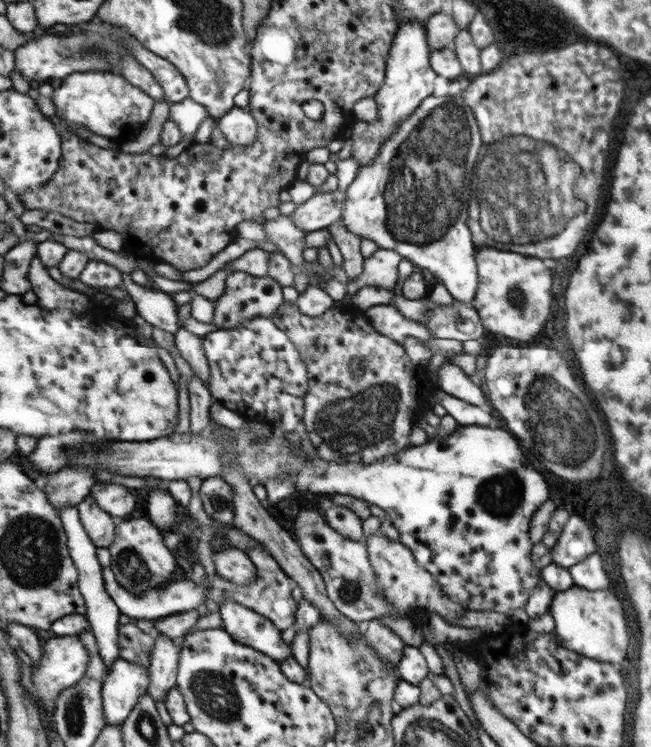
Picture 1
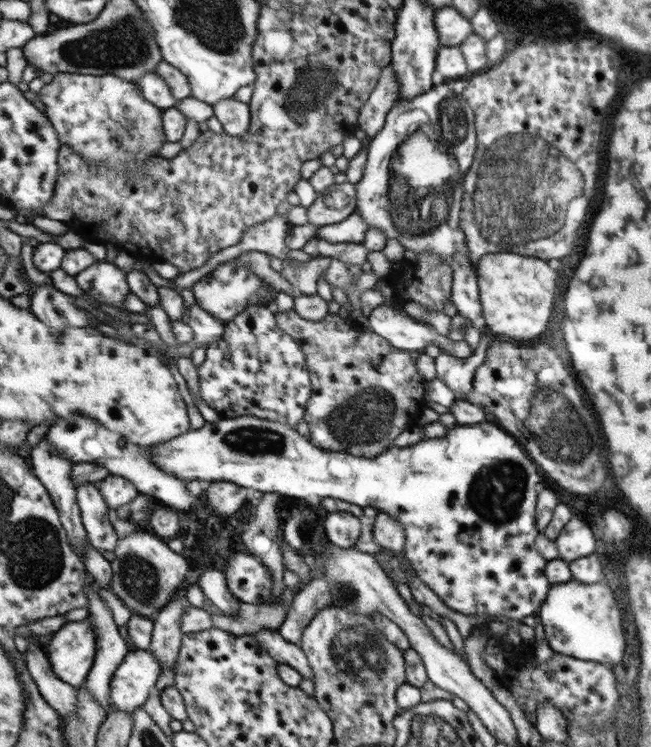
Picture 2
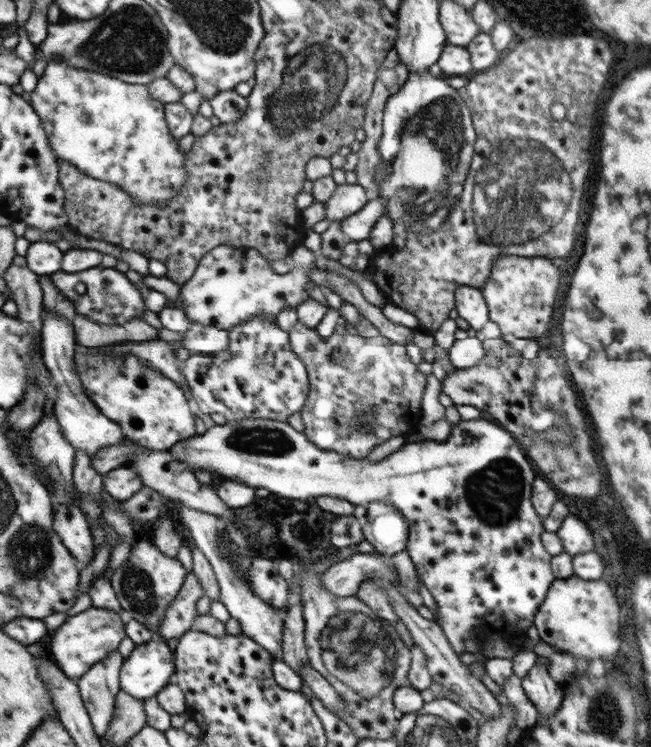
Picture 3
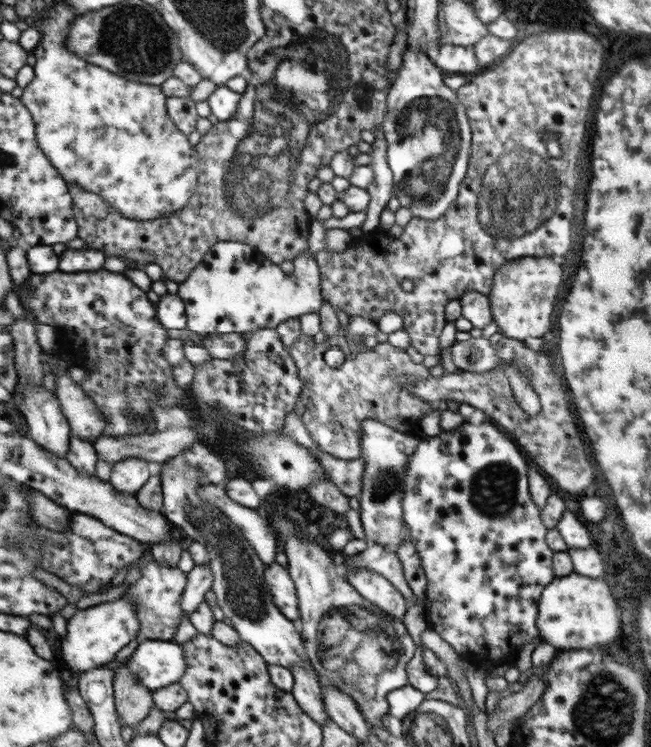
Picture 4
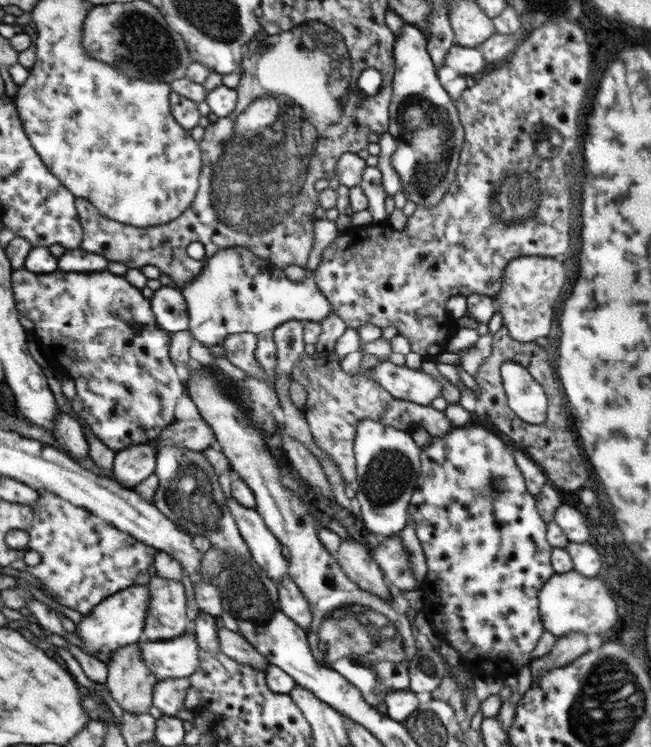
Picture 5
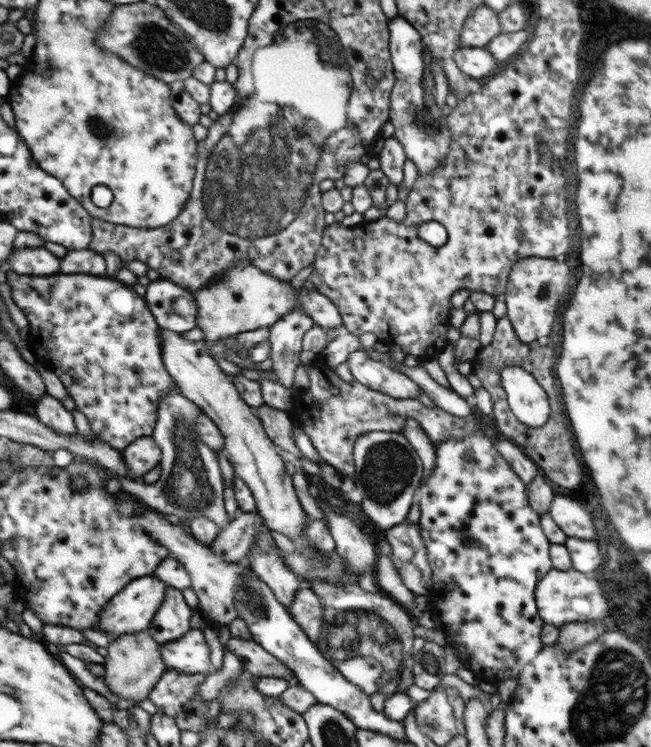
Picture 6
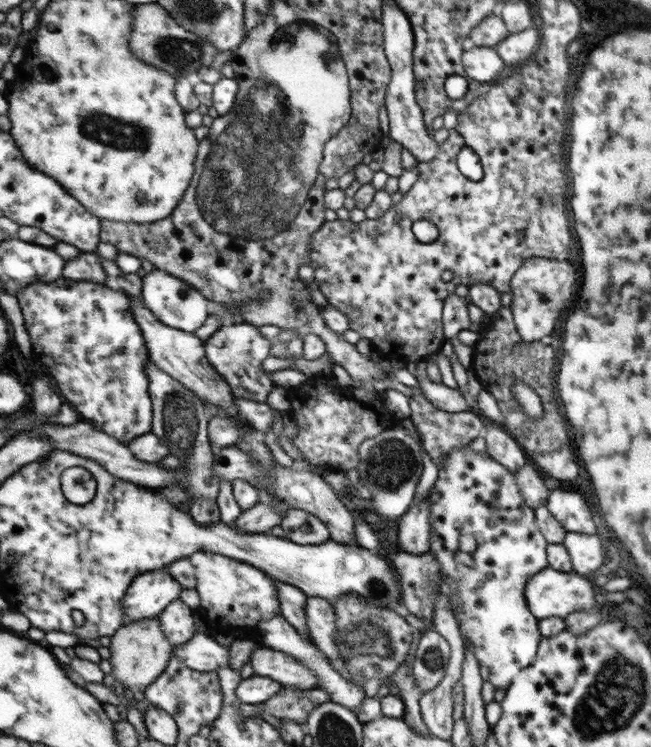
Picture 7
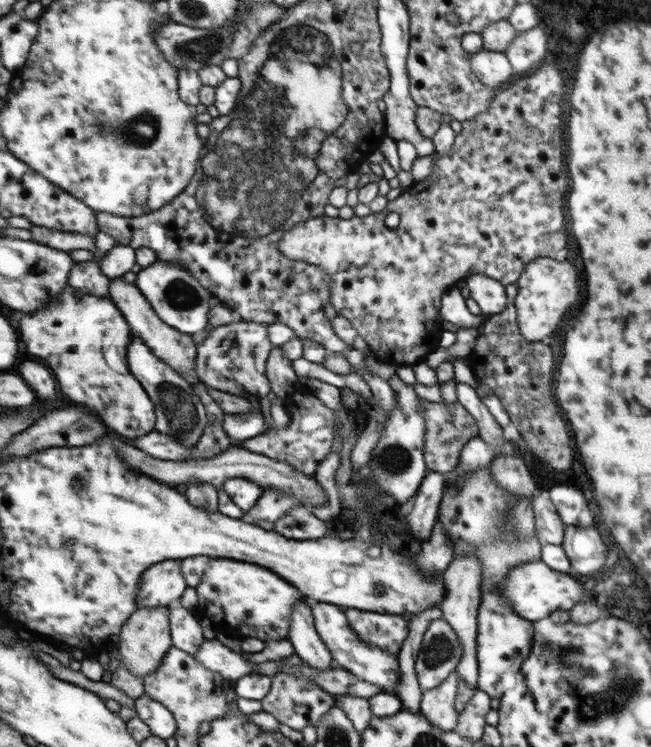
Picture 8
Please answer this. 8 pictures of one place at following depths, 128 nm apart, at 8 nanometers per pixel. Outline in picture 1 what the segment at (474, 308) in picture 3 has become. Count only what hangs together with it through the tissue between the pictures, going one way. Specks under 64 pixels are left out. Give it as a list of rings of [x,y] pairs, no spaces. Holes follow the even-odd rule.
[[[460,94],[428,96],[416,107],[411,118],[400,122],[399,130],[381,148],[379,158],[360,167],[345,192],[346,202],[341,218],[348,231],[376,242],[379,247],[392,249],[414,265],[426,268],[440,279],[454,300],[470,304],[475,300],[478,273],[474,258],[476,244],[469,226],[471,209],[468,205],[472,200],[471,177],[481,146],[480,132],[475,114]]]

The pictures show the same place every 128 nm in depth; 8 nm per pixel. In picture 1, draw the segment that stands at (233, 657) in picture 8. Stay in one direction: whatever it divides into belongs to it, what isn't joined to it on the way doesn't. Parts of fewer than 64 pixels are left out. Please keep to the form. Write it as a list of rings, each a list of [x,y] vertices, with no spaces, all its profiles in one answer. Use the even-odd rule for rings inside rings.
[[[118,658],[112,666],[103,690],[104,707],[106,707],[108,725],[123,725],[136,708],[136,704],[149,694],[151,687],[151,667],[142,666],[124,658]]]

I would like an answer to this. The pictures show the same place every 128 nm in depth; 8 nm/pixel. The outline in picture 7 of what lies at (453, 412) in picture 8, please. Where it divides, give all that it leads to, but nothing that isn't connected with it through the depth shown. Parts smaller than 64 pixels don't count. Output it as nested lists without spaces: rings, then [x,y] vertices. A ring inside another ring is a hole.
[[[421,393],[412,395],[409,398],[409,405],[411,408],[409,421],[413,422],[416,430],[418,430],[418,438],[424,443],[424,452],[430,456],[432,462],[438,467],[444,464],[444,458],[452,450],[470,444],[472,440],[475,440],[485,432],[483,421],[471,410],[464,412],[446,412],[440,410]]]

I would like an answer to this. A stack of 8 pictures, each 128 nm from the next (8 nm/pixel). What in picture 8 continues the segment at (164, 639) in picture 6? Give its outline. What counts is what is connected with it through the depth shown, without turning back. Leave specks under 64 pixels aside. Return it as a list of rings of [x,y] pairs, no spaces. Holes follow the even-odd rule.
[[[181,604],[170,606],[171,614],[171,640],[176,648],[194,655],[202,647],[204,634],[198,626],[196,618],[184,610]]]

